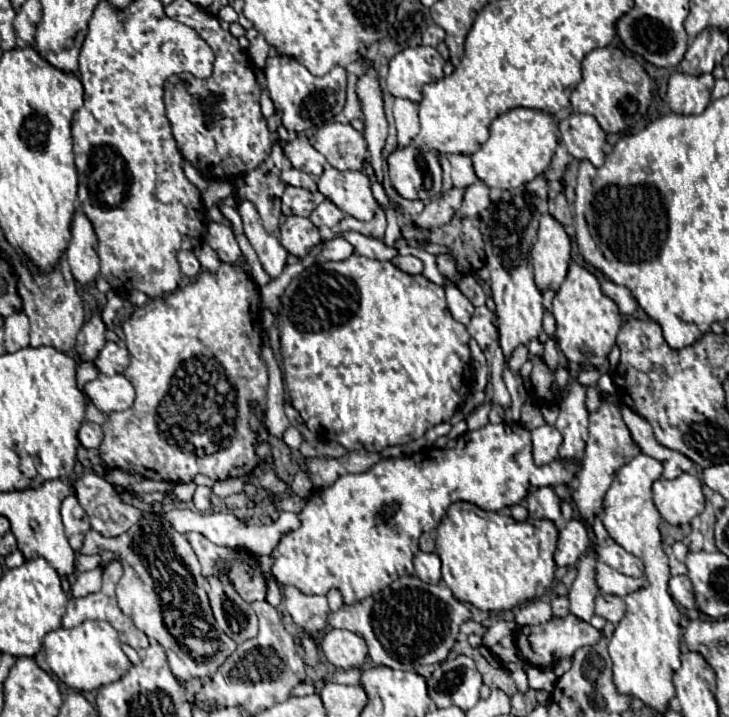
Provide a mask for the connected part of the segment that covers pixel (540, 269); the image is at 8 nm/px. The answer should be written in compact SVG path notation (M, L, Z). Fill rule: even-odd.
M543 214L539 220L537 242L533 244L533 268L535 268L535 284L539 290L551 288L557 290L567 276L571 240L561 222L557 222L551 214Z

